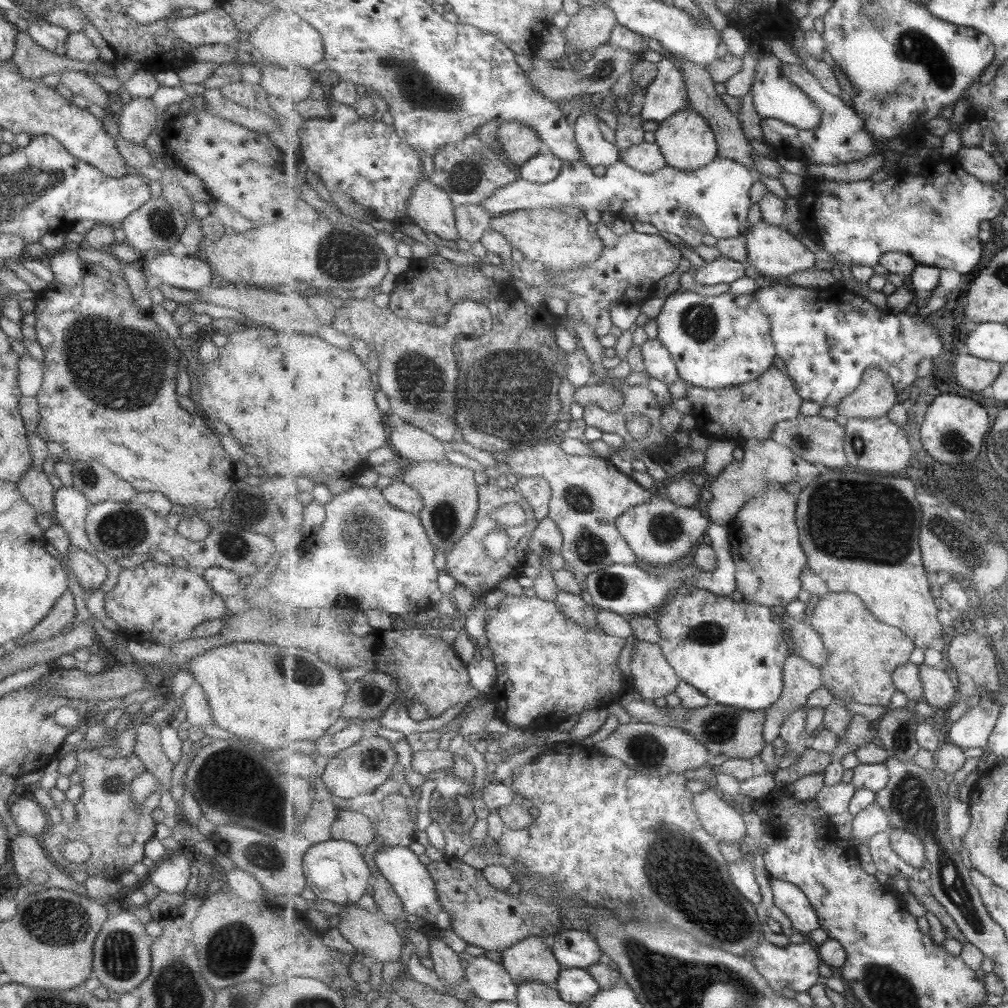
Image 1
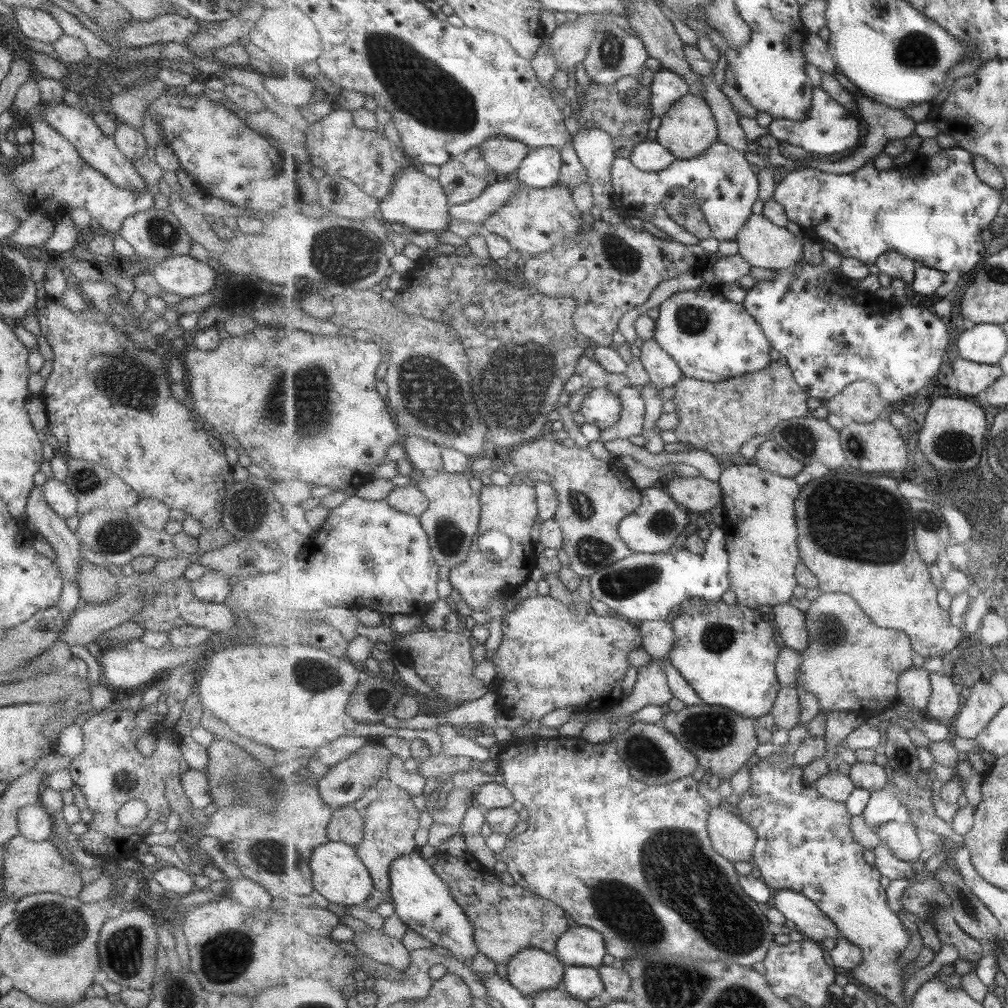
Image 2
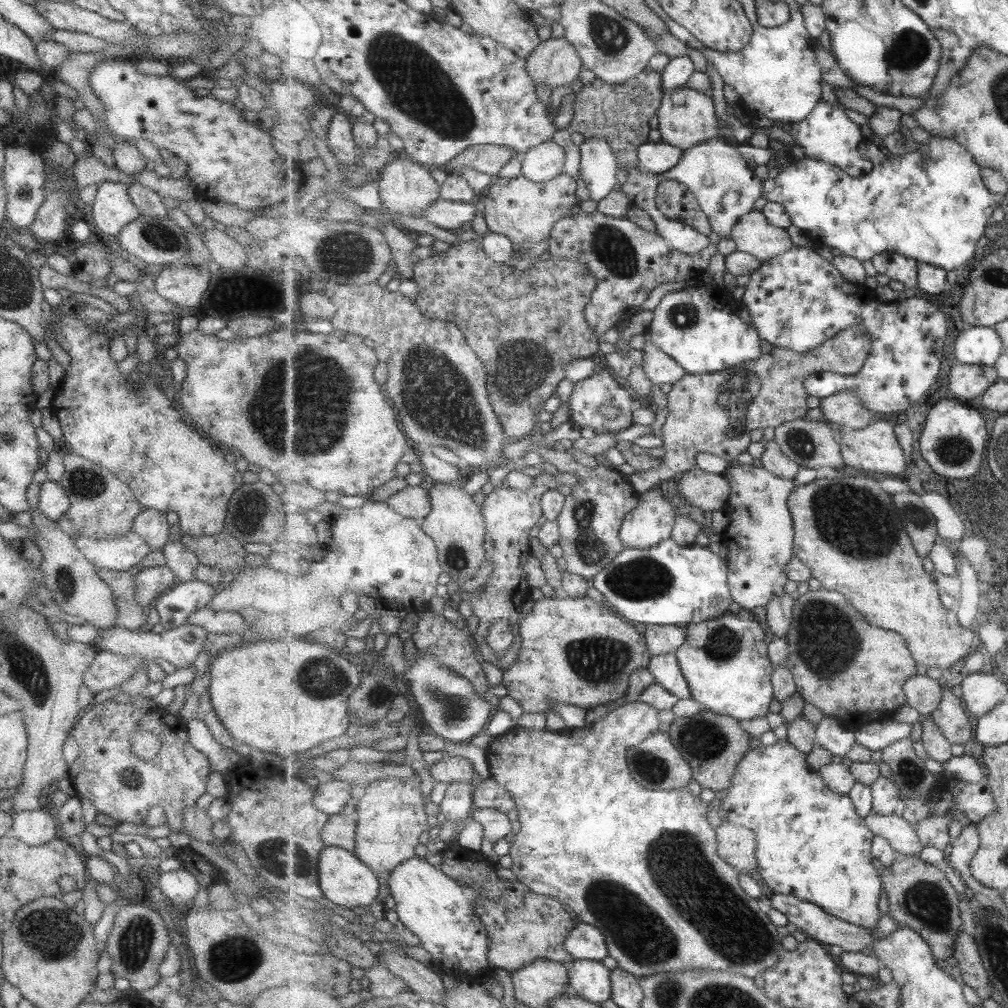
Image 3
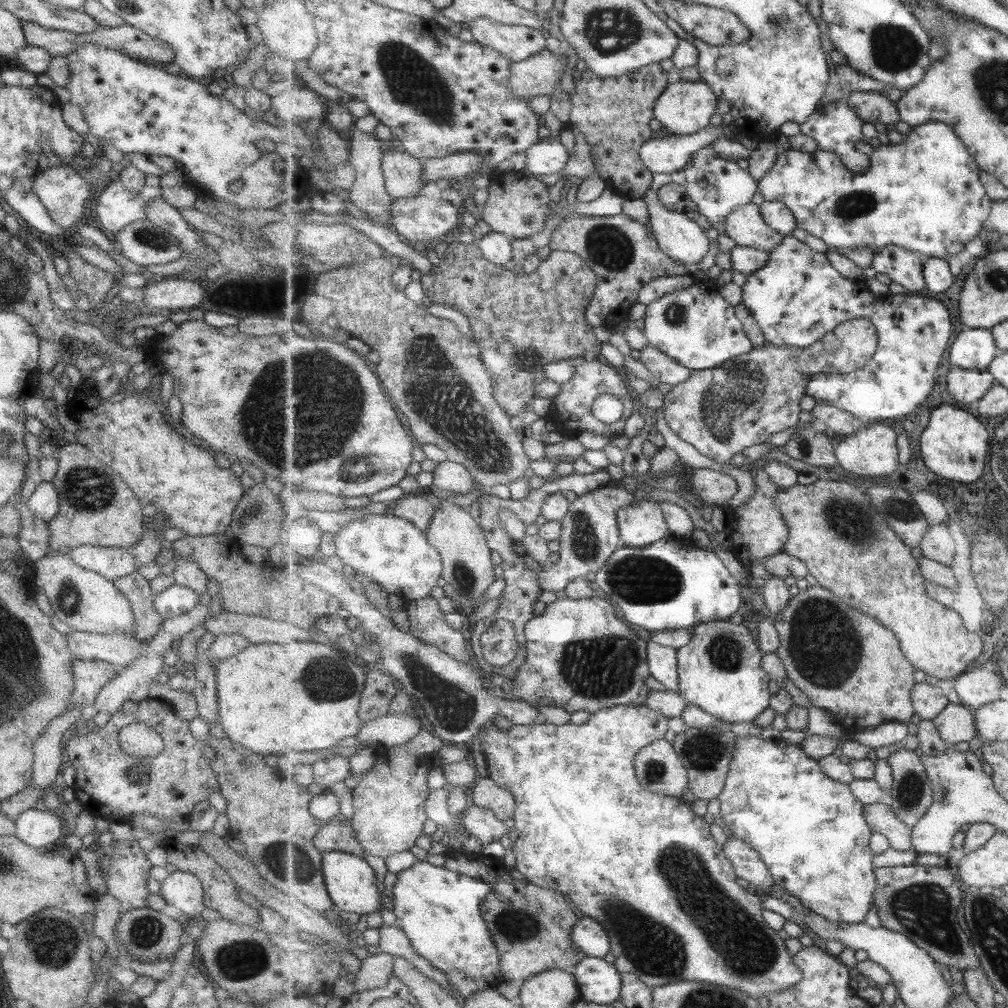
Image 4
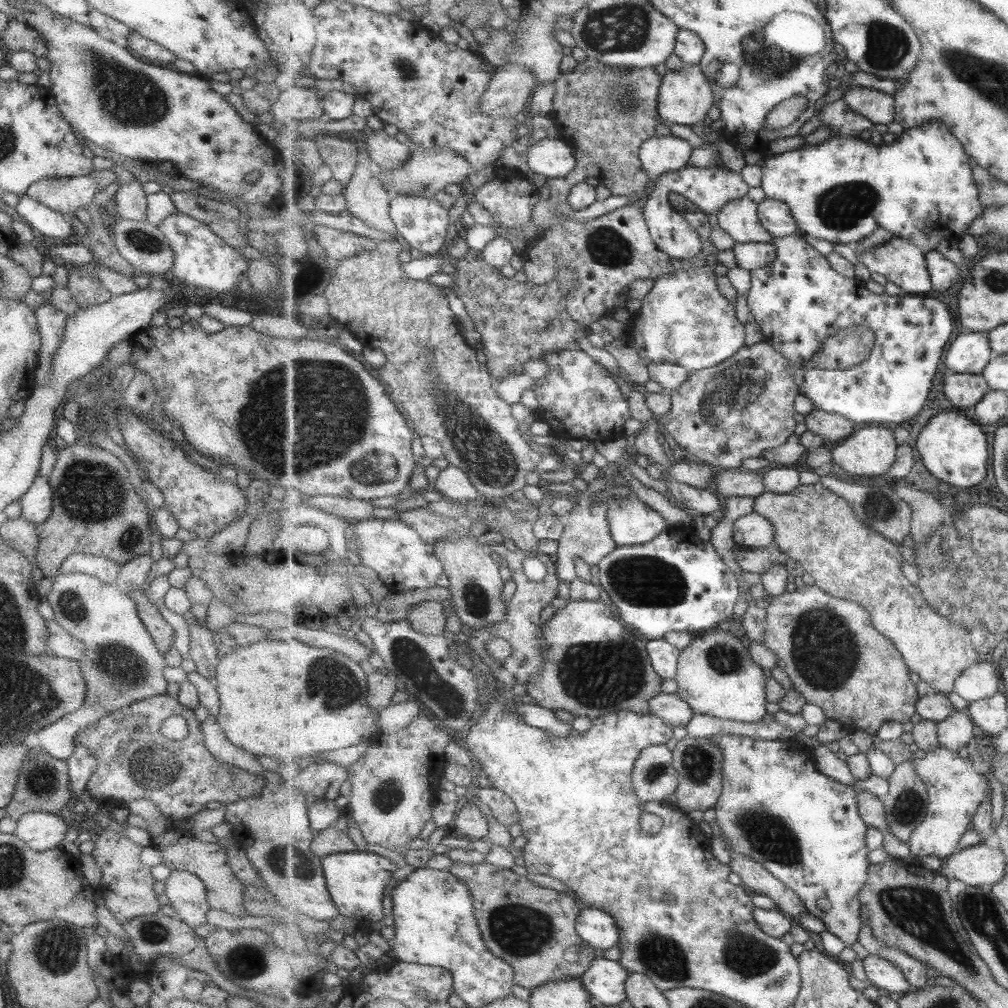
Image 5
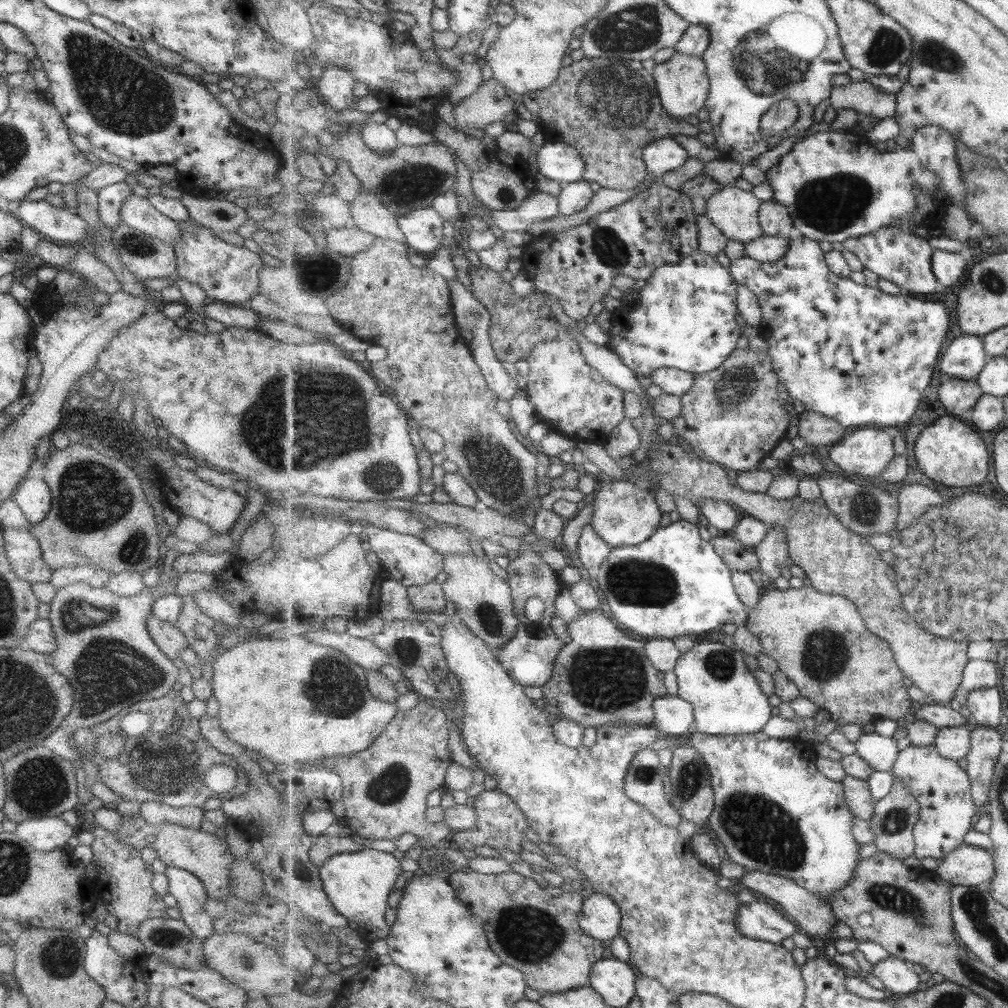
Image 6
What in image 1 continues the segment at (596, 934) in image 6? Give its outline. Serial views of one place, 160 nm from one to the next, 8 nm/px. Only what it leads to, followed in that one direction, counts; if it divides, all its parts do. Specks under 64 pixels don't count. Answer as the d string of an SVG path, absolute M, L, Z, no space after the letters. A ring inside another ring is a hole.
M562 930L550 945L563 969L588 969L603 954L597 940L587 930Z

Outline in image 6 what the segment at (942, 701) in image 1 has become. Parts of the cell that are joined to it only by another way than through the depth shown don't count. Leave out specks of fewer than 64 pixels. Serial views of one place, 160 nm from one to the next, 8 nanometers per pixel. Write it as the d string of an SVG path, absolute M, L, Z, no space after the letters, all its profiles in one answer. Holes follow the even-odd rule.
M972 724L957 726L957 728L943 728L938 732L934 744L945 758L961 760L966 758L971 750L972 731Z

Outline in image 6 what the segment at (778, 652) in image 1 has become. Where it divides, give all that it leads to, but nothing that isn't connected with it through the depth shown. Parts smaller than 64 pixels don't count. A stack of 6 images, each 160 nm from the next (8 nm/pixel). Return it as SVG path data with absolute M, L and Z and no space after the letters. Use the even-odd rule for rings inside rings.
M721 642L697 643L677 664L678 696L693 704L698 732L736 735L762 732L773 716L770 696L761 689L745 662L745 653Z

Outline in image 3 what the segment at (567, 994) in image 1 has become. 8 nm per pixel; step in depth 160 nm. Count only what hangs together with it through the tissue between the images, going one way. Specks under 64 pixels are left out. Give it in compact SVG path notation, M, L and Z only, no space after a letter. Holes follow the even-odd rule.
M577 960L568 973L577 996L597 1004L612 998L612 971L601 962Z

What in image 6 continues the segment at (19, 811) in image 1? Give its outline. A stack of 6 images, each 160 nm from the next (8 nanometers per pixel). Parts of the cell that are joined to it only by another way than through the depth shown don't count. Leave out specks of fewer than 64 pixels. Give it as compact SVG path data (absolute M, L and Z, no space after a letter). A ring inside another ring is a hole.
M58 816L28 818L16 824L14 833L29 846L41 852L62 848L73 829Z

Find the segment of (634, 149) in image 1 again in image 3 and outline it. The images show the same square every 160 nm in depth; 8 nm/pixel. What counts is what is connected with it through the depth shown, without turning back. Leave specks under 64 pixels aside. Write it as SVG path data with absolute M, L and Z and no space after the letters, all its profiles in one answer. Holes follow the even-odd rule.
M649 141L638 148L641 169L652 174L664 174L681 163L684 150L669 143Z

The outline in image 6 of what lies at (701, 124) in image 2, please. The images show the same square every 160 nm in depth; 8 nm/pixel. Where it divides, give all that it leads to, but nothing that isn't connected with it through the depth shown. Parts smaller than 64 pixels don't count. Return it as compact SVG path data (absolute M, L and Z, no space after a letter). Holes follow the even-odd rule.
M678 52L671 60L663 64L657 63L653 71L662 105L673 118L689 118L706 108L710 95L710 78L703 57Z

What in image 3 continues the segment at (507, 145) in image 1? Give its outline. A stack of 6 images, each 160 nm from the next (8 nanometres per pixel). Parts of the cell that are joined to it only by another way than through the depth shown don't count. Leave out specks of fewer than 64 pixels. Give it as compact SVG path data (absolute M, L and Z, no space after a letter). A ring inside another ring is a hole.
M484 144L471 145L460 156L441 168L447 174L460 174L465 167L475 168L479 172L496 179L497 175L513 158L520 158L515 149L508 146Z

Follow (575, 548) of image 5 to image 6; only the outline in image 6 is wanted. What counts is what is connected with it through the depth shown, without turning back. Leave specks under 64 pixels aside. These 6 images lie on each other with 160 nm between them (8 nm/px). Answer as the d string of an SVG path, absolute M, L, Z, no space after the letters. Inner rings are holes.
M589 522L582 528L578 541L579 560L585 568L600 568L609 558L614 546L611 546Z

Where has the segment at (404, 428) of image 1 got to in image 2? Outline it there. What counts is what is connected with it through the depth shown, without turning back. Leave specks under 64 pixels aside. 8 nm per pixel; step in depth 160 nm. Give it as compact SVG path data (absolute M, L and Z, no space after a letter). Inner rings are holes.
M405 435L403 449L412 466L424 474L442 472L445 468L438 444L417 435Z

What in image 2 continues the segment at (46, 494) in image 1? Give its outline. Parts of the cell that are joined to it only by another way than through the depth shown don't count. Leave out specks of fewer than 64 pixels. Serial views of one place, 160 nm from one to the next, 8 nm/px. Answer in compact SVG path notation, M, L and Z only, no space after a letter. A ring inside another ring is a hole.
M33 485L33 488L29 491L24 509L25 517L23 518L23 522L25 522L35 534L45 538L54 550L56 557L53 562L58 566L61 578L64 582L71 581L76 583L78 560L82 557L81 553L79 553L79 540L76 534L69 530L65 519L57 516L44 501L41 485Z

